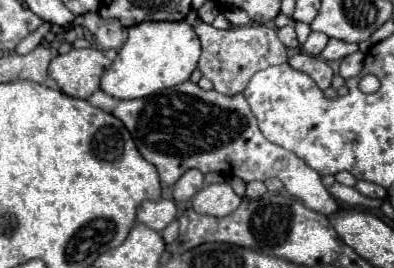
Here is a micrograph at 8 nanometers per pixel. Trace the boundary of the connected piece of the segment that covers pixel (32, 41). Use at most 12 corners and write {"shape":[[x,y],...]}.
{"shape":[[44,22],[16,46],[16,52],[28,54],[50,32],[52,24]]}

